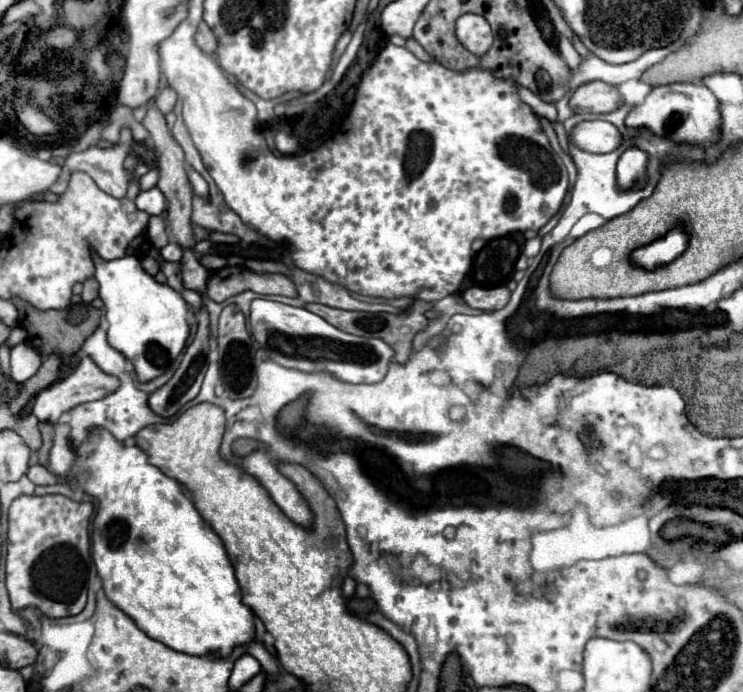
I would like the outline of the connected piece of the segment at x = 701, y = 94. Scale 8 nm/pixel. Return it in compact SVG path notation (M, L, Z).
M673 83L653 87L647 99L629 111L625 125L629 129L645 127L653 135L663 135L673 143L687 143L707 149L719 141L719 125L721 125L719 99L705 85Z

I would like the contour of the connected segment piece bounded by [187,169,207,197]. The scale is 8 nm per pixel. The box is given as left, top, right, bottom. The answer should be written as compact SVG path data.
M189 169L187 173L189 173L189 181L193 185L193 191L197 195L201 195L201 197L207 197L207 183L205 183L205 179L197 171L193 171L193 169Z

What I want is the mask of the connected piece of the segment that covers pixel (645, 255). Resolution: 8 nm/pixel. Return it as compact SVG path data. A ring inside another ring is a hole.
M675 227L665 237L657 239L645 247L635 249L633 261L639 267L655 269L655 267L671 263L675 257L679 257L687 249L687 241L689 241L687 233L681 227Z

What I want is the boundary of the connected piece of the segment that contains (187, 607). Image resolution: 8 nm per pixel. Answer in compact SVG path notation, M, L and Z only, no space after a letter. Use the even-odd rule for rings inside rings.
M95 429L77 449L73 473L81 479L83 471L89 471L89 477L83 483L85 493L99 501L97 515L93 519L91 551L109 601L127 613L127 617L131 617L151 639L161 641L175 651L197 657L211 653L227 657L235 645L251 643L255 639L253 611L241 603L239 585L225 545L219 535L203 523L181 485L147 463L147 455L139 447L127 447L115 441L115 437L111 437L105 429Z

